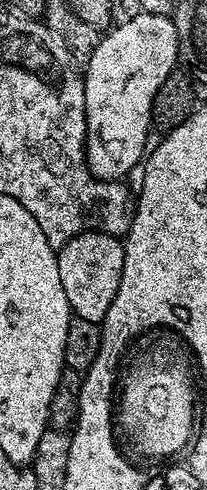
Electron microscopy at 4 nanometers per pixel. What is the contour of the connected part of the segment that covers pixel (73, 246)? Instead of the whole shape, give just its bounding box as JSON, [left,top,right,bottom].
[56,230,125,323]

